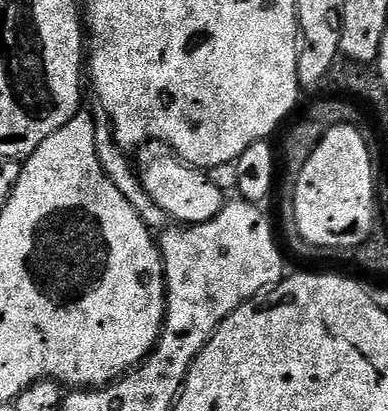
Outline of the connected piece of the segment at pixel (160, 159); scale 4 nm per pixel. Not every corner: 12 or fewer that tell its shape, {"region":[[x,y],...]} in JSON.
{"region":[[164,142],[135,157],[142,187],[177,223],[209,222],[226,194]]}

